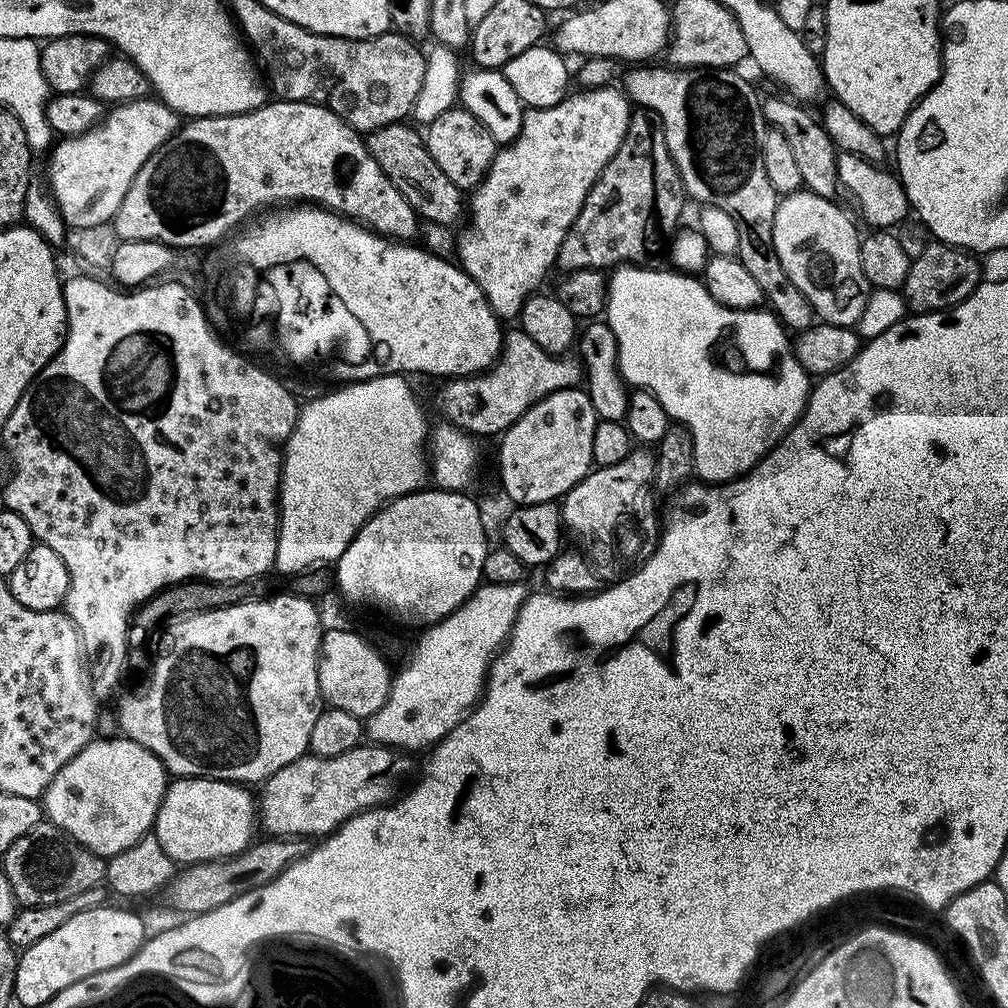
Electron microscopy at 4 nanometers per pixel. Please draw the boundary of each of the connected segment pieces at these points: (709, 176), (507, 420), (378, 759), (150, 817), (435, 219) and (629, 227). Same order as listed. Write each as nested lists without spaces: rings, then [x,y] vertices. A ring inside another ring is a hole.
[[[652,66],[629,67],[632,69],[625,74],[622,87],[627,92],[629,101],[633,105],[647,110],[658,121],[659,127],[662,129],[664,137],[666,138],[666,146],[670,146],[670,154],[678,166],[678,174],[682,174],[682,182],[684,183],[687,199],[689,201],[697,200],[697,205],[700,206],[726,210],[726,214],[730,214],[730,218],[734,218],[734,222],[738,222],[738,259],[746,266],[746,270],[750,270],[754,282],[758,282],[758,290],[762,290],[767,307],[775,312],[776,317],[779,318],[780,323],[784,325],[785,329],[791,330],[793,333],[799,334],[811,328],[814,323],[814,313],[810,302],[806,298],[806,294],[802,294],[802,290],[798,290],[798,286],[794,286],[794,282],[790,282],[786,270],[782,270],[782,262],[778,262],[778,250],[774,250],[774,214],[776,213],[778,194],[774,190],[774,186],[770,186],[770,178],[767,177],[766,166],[762,162],[762,138],[766,131],[766,121],[764,119],[761,97],[756,97],[755,90],[736,73],[738,72],[736,70],[729,70],[727,68],[682,68],[673,66],[663,66],[664,68],[648,67]]]
[[[519,330],[505,331],[500,359],[488,369],[486,374],[458,376],[445,383],[448,385],[440,392],[440,408],[444,411],[443,419],[453,424],[455,428],[460,428],[463,432],[476,438],[481,438],[480,436],[499,437],[507,428],[514,426],[514,422],[518,422],[518,418],[522,418],[522,414],[526,414],[526,410],[530,410],[532,404],[538,403],[542,398],[558,390],[574,388],[581,383],[581,365],[575,359],[574,361],[568,359],[572,358],[552,356],[546,350],[542,350],[542,346],[538,346],[538,342],[530,338],[530,334]]]
[[[372,742],[334,758],[311,754],[299,756],[297,760],[282,766],[282,770],[269,776],[259,789],[258,816],[262,821],[263,831],[265,828],[268,831],[265,833],[272,838],[309,838],[312,835],[316,835],[316,838],[327,837],[351,816],[367,812],[369,808],[387,805],[393,798],[399,797],[402,789],[409,783],[408,775],[412,772],[412,760],[408,756],[411,755],[407,751],[377,746]]]
[[[93,738],[66,766],[54,774],[42,797],[47,823],[58,826],[71,840],[105,858],[134,846],[149,835],[170,773],[150,750],[127,738]]]
[[[408,122],[382,126],[378,130],[367,133],[366,143],[374,162],[382,166],[382,174],[398,186],[398,194],[410,202],[421,221],[429,220],[432,224],[461,223],[466,212],[466,196],[446,174],[438,167],[438,162],[430,158],[430,150],[426,150],[424,137],[408,125]],[[460,220],[460,221],[459,221]]]
[[[633,111],[632,120],[624,135],[622,146],[618,146],[618,154],[606,162],[602,174],[594,182],[590,194],[586,194],[586,202],[582,202],[582,210],[578,210],[578,218],[570,226],[566,238],[556,255],[556,264],[564,272],[577,272],[587,268],[597,270],[615,270],[621,266],[644,266],[649,263],[648,228],[653,227],[654,213],[654,120],[647,111]]]

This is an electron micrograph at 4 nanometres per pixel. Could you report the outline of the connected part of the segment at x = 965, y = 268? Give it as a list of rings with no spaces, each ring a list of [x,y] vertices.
[[[931,242],[920,253],[912,256],[912,265],[906,274],[902,295],[907,311],[912,314],[921,312],[946,312],[955,304],[960,304],[982,282],[980,264],[973,253],[953,248],[951,244]]]

